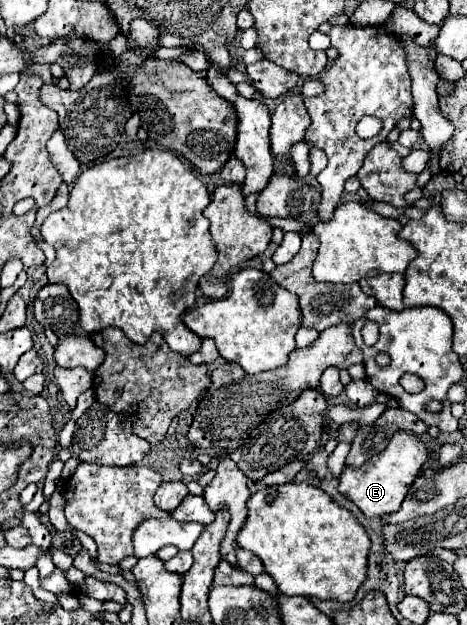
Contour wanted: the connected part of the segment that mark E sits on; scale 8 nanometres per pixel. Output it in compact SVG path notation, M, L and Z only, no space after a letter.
M397 432L381 454L369 458L361 468L345 466L339 476L339 492L351 500L367 518L385 516L399 510L403 498L407 496L415 476L427 460L425 444L413 432Z

